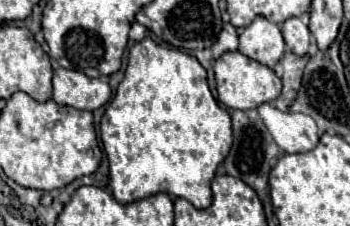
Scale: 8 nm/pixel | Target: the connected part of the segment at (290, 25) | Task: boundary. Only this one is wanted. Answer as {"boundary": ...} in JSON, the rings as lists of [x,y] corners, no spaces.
{"boundary":[[[288,18],[282,24],[282,36],[286,40],[286,46],[294,54],[304,56],[308,52],[308,46],[310,46],[310,30],[308,30],[306,24],[300,22],[300,18]]]}

